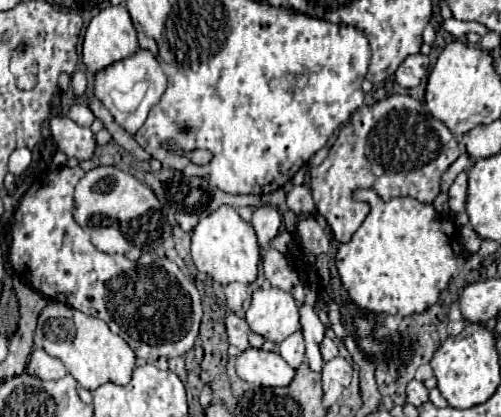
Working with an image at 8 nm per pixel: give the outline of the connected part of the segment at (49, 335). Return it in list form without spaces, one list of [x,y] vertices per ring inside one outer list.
[[[49,303],[37,319],[37,343],[41,335],[43,349],[61,359],[67,371],[75,377],[75,381],[89,391],[95,391],[99,385],[113,381],[117,385],[127,385],[131,381],[131,373],[135,367],[135,353],[133,349],[113,333],[105,321],[97,317],[89,317],[65,303]]]

